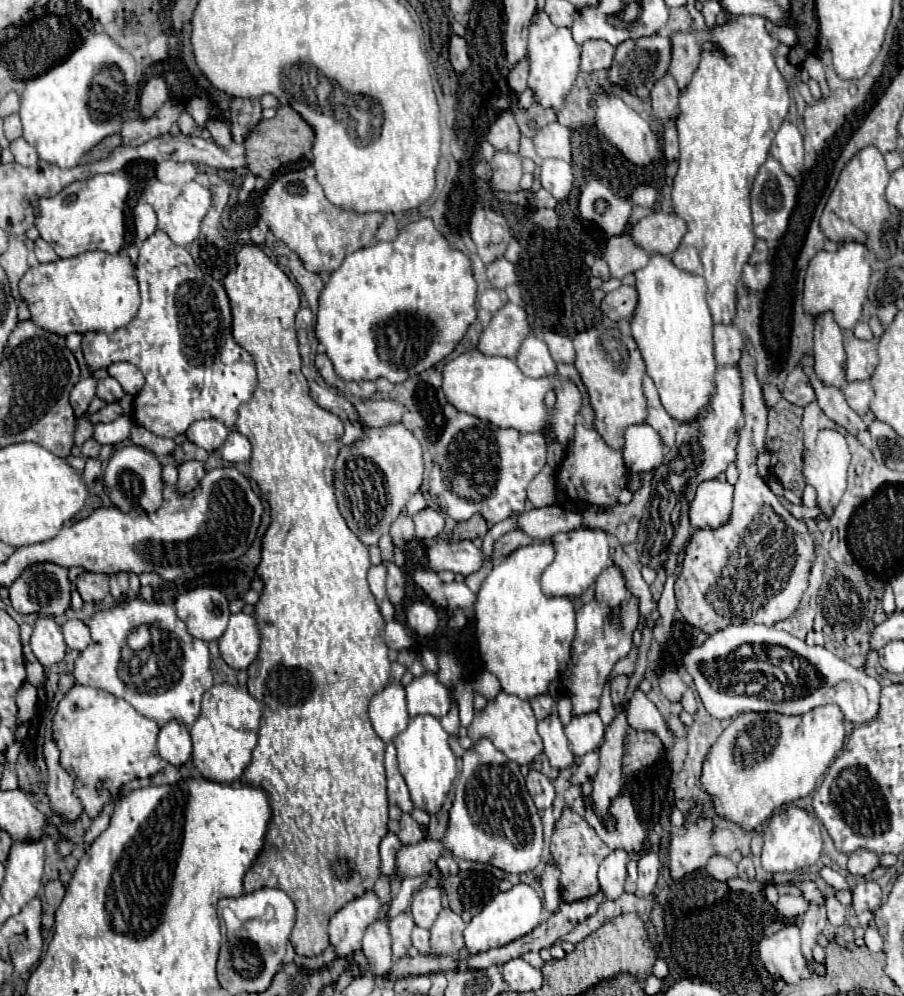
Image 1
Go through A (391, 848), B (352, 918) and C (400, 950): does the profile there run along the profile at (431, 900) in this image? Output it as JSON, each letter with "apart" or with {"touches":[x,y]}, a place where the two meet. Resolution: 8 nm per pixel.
{"A":"apart","B":"apart","C":{"touches":[412,917]}}

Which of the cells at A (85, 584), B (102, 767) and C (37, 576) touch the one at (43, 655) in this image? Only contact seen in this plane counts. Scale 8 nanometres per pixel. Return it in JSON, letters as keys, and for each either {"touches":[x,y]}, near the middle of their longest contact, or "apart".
{"A":"apart","B":"apart","C":{"touches":[47,614]}}

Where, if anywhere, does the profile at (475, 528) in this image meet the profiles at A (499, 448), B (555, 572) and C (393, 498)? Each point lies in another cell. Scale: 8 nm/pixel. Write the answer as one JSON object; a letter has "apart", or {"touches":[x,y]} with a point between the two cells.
{"A":{"touches":[472,516]},"B":"apart","C":"apart"}

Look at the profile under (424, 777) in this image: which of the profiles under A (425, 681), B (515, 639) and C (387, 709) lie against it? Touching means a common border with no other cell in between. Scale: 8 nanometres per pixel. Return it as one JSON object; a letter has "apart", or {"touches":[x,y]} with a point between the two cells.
{"A":{"touches":[426,714]},"B":"apart","C":{"touches":[402,730]}}

